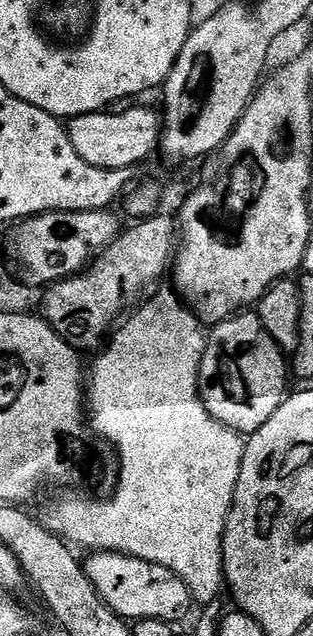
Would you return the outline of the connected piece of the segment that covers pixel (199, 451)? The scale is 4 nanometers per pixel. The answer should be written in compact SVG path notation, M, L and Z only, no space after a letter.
M158 289L144 304L138 305L133 315L122 321L116 327L115 333L108 339L107 345L96 355L93 367L87 370L87 414L91 419L91 425L100 437L104 438L114 450L119 459L119 477L112 491L113 498L80 498L80 493L65 492L62 498L57 498L43 513L45 527L65 539L74 547L82 546L85 552L110 550L116 554L126 554L139 560L147 560L151 564L159 564L163 568L171 568L183 572L187 588L193 593L193 601L197 604L216 602L223 594L226 585L225 569L223 568L223 536L225 535L225 521L229 515L229 509L233 506L235 488L239 484L239 468L243 468L243 452L246 439L237 431L227 428L227 424L216 422L207 412L207 408L201 399L201 392L197 377L201 371L201 361L207 341L203 323L197 319L197 315L185 305L184 301L172 289Z

